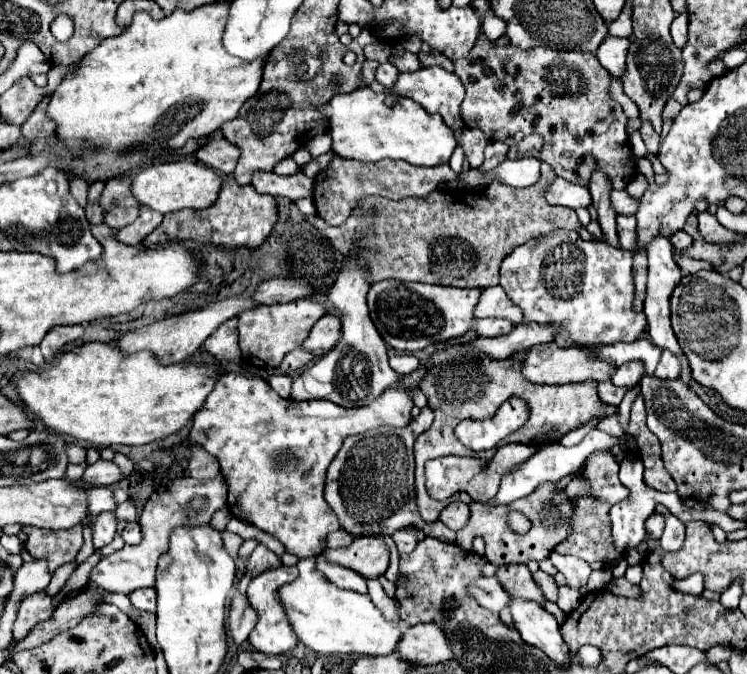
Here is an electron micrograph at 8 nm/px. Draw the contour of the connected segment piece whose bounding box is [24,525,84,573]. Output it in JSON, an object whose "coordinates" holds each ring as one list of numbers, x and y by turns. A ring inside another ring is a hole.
{"coordinates":[[80,525,58,531,34,527,34,543,26,543,24,547,32,555,32,559,44,559,48,563,50,573,54,573,60,565,74,561,82,543,84,539]]}

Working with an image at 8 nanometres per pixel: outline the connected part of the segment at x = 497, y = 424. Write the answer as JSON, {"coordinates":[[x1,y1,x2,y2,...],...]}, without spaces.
{"coordinates":[[512,397,500,405,492,419,474,421,464,419,456,425,456,437,462,445,470,449,492,449,500,439,520,429,522,423,528,421,528,405,526,401]]}

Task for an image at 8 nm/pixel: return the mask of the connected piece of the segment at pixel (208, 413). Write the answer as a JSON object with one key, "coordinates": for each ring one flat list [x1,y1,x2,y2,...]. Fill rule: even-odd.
{"coordinates":[[426,363,388,387,366,407,346,409,332,401,282,399,264,379,230,371,218,377,212,395,194,415,188,441,200,443,220,461,228,483,228,511,254,527,268,531,284,543,286,551,306,559,324,551,328,533,338,531,338,519,324,501,326,469,348,435,374,427,406,427,414,401,410,393,420,389,426,377],[288,499,292,499,288,503]]}

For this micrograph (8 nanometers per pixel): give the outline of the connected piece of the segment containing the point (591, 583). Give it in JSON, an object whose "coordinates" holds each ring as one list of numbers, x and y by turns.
{"coordinates":[[600,569,600,571,592,571,590,573,590,579,588,579,588,583,586,583,586,591,590,593,590,591,600,591,600,589,604,589,608,583,612,581,612,575,610,575,610,569]]}

